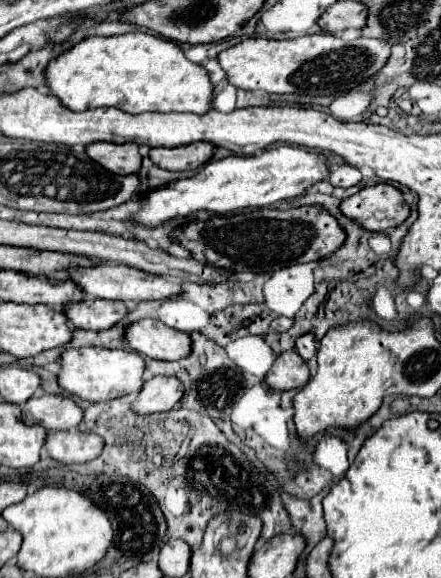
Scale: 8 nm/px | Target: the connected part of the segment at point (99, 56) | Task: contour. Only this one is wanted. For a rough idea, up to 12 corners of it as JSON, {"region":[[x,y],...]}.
{"region":[[89,36],[49,60],[75,112],[211,110],[213,84],[165,38]]}

